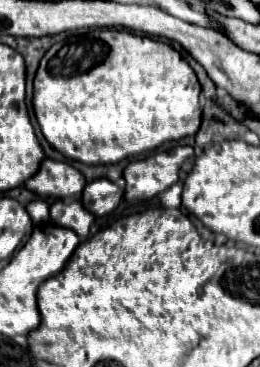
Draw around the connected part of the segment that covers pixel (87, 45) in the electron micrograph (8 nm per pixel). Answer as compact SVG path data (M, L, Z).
M86 30L84 34L70 34L64 40L52 44L46 50L46 54L40 60L36 78L34 78L34 98L32 98L32 104L34 104L34 114L36 114L36 120L40 124L40 130L42 130L44 138L60 154L64 154L70 160L82 162L82 164L114 164L114 162L120 162L124 158L136 156L143 152L148 152L148 150L154 150L162 142L180 140L184 136L194 136L198 132L200 120L202 120L202 112L200 112L200 106L198 106L198 94L200 94L200 84L198 84L198 78L196 78L194 70L166 42L154 40L150 36L140 36L140 34L134 34L134 32L128 32L128 30Z

